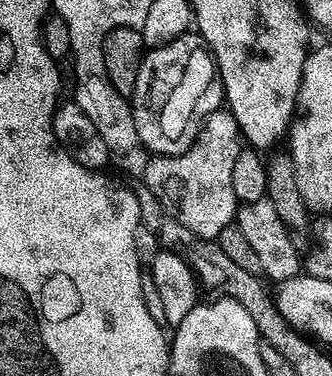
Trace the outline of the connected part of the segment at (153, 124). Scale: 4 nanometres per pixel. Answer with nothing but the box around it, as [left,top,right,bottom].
[129,33,224,155]

